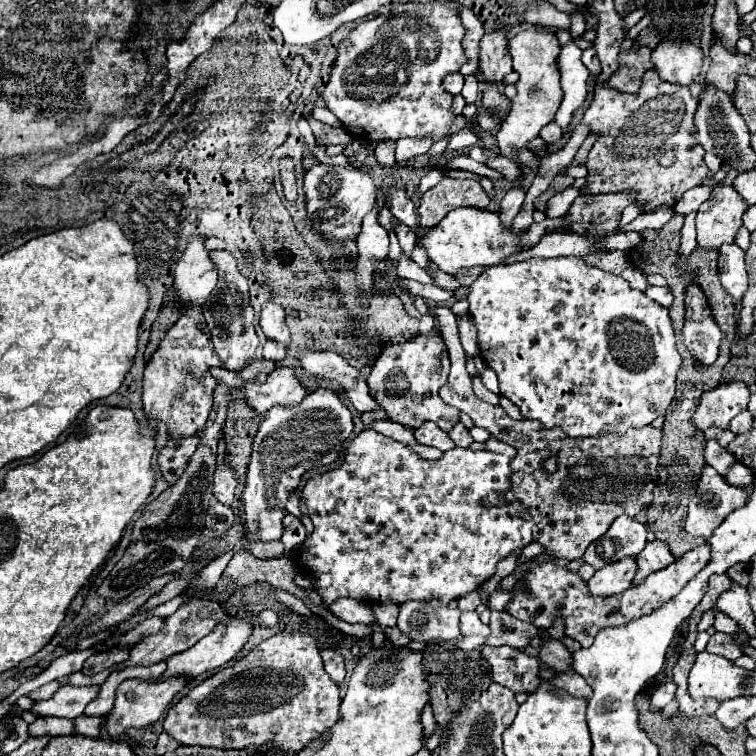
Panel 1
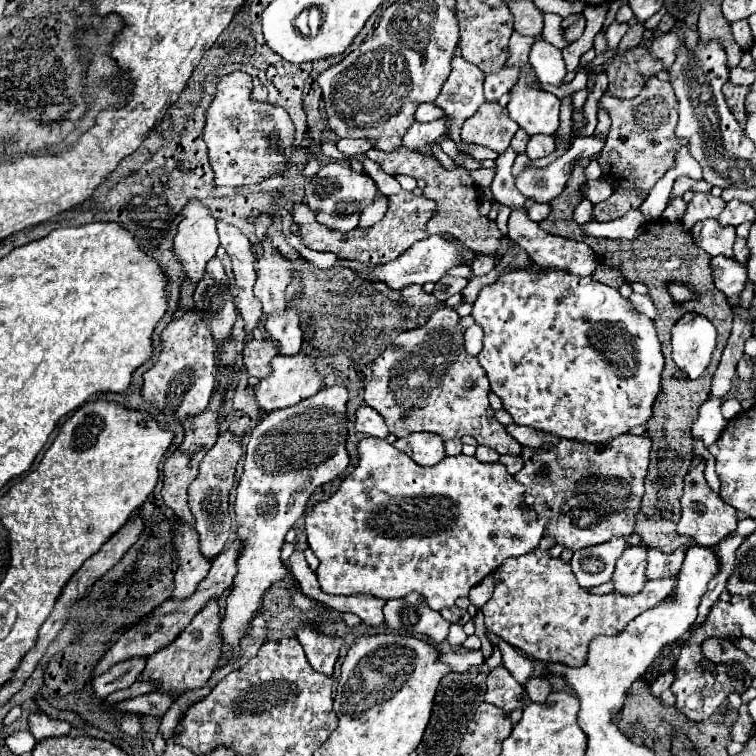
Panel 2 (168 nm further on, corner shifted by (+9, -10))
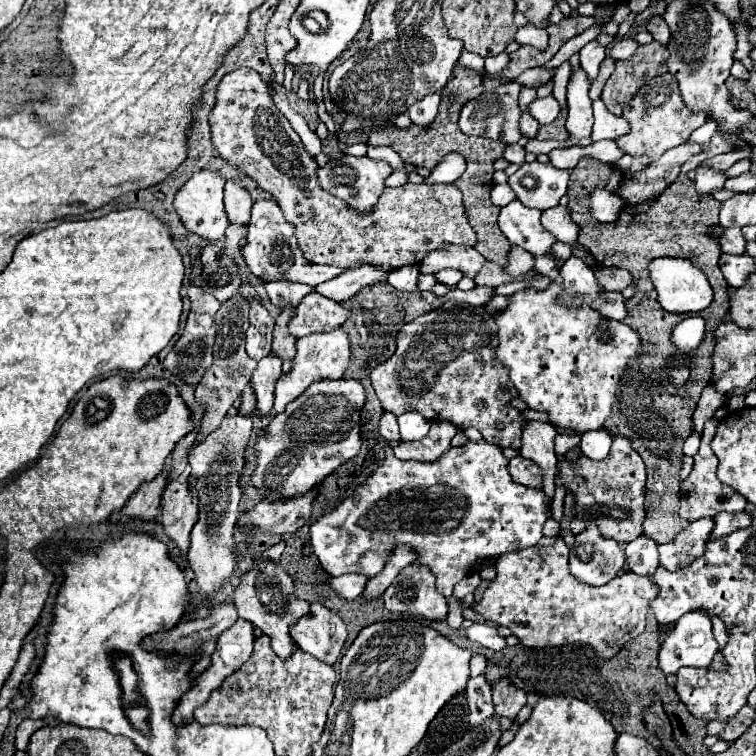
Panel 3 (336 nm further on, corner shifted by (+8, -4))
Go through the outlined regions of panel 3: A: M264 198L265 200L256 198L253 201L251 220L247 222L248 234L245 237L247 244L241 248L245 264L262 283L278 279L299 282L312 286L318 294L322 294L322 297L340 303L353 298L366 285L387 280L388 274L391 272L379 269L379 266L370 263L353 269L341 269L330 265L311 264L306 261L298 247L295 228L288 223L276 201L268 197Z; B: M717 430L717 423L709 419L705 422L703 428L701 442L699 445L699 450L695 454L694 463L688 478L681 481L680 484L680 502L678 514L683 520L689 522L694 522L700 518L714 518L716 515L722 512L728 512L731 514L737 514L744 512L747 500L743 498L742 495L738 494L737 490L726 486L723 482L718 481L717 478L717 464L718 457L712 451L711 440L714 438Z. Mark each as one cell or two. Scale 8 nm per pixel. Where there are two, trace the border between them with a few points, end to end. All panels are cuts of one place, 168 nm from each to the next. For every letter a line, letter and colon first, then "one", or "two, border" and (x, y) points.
A: two, border (343, 270), (337, 275), (319, 283), (314, 288)
B: one

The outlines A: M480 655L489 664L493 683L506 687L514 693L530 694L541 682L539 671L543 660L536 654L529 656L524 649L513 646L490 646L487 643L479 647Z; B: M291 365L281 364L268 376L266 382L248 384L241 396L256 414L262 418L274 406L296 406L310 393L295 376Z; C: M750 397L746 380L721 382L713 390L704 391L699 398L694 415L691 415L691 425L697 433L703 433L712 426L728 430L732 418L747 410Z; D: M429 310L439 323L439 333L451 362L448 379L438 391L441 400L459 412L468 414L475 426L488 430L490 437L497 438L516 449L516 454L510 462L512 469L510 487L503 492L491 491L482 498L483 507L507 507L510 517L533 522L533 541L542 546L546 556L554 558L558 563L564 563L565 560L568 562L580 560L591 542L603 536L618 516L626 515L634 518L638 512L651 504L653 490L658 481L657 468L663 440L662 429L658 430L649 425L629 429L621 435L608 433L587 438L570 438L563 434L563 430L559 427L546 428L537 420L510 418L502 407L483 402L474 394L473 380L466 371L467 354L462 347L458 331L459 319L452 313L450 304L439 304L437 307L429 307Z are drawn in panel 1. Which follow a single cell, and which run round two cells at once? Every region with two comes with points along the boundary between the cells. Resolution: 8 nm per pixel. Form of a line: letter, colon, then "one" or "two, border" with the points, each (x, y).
A: one
B: one
C: one
D: one

